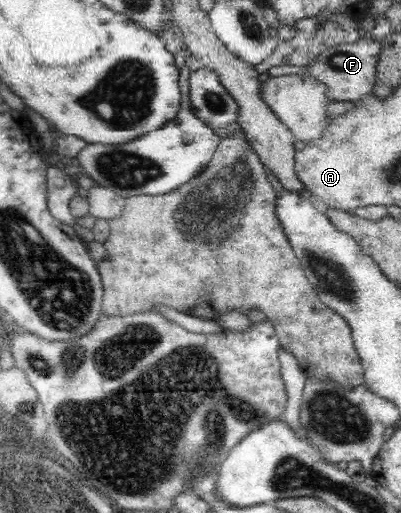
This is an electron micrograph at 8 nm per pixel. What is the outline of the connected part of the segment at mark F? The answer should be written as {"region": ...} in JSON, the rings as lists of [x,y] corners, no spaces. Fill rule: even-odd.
{"region":[[[381,39],[357,40],[354,43],[341,43],[323,51],[315,61],[311,62],[307,74],[317,82],[327,86],[327,97],[332,102],[356,102],[359,98],[372,93],[377,79],[377,65],[383,53]]]}

